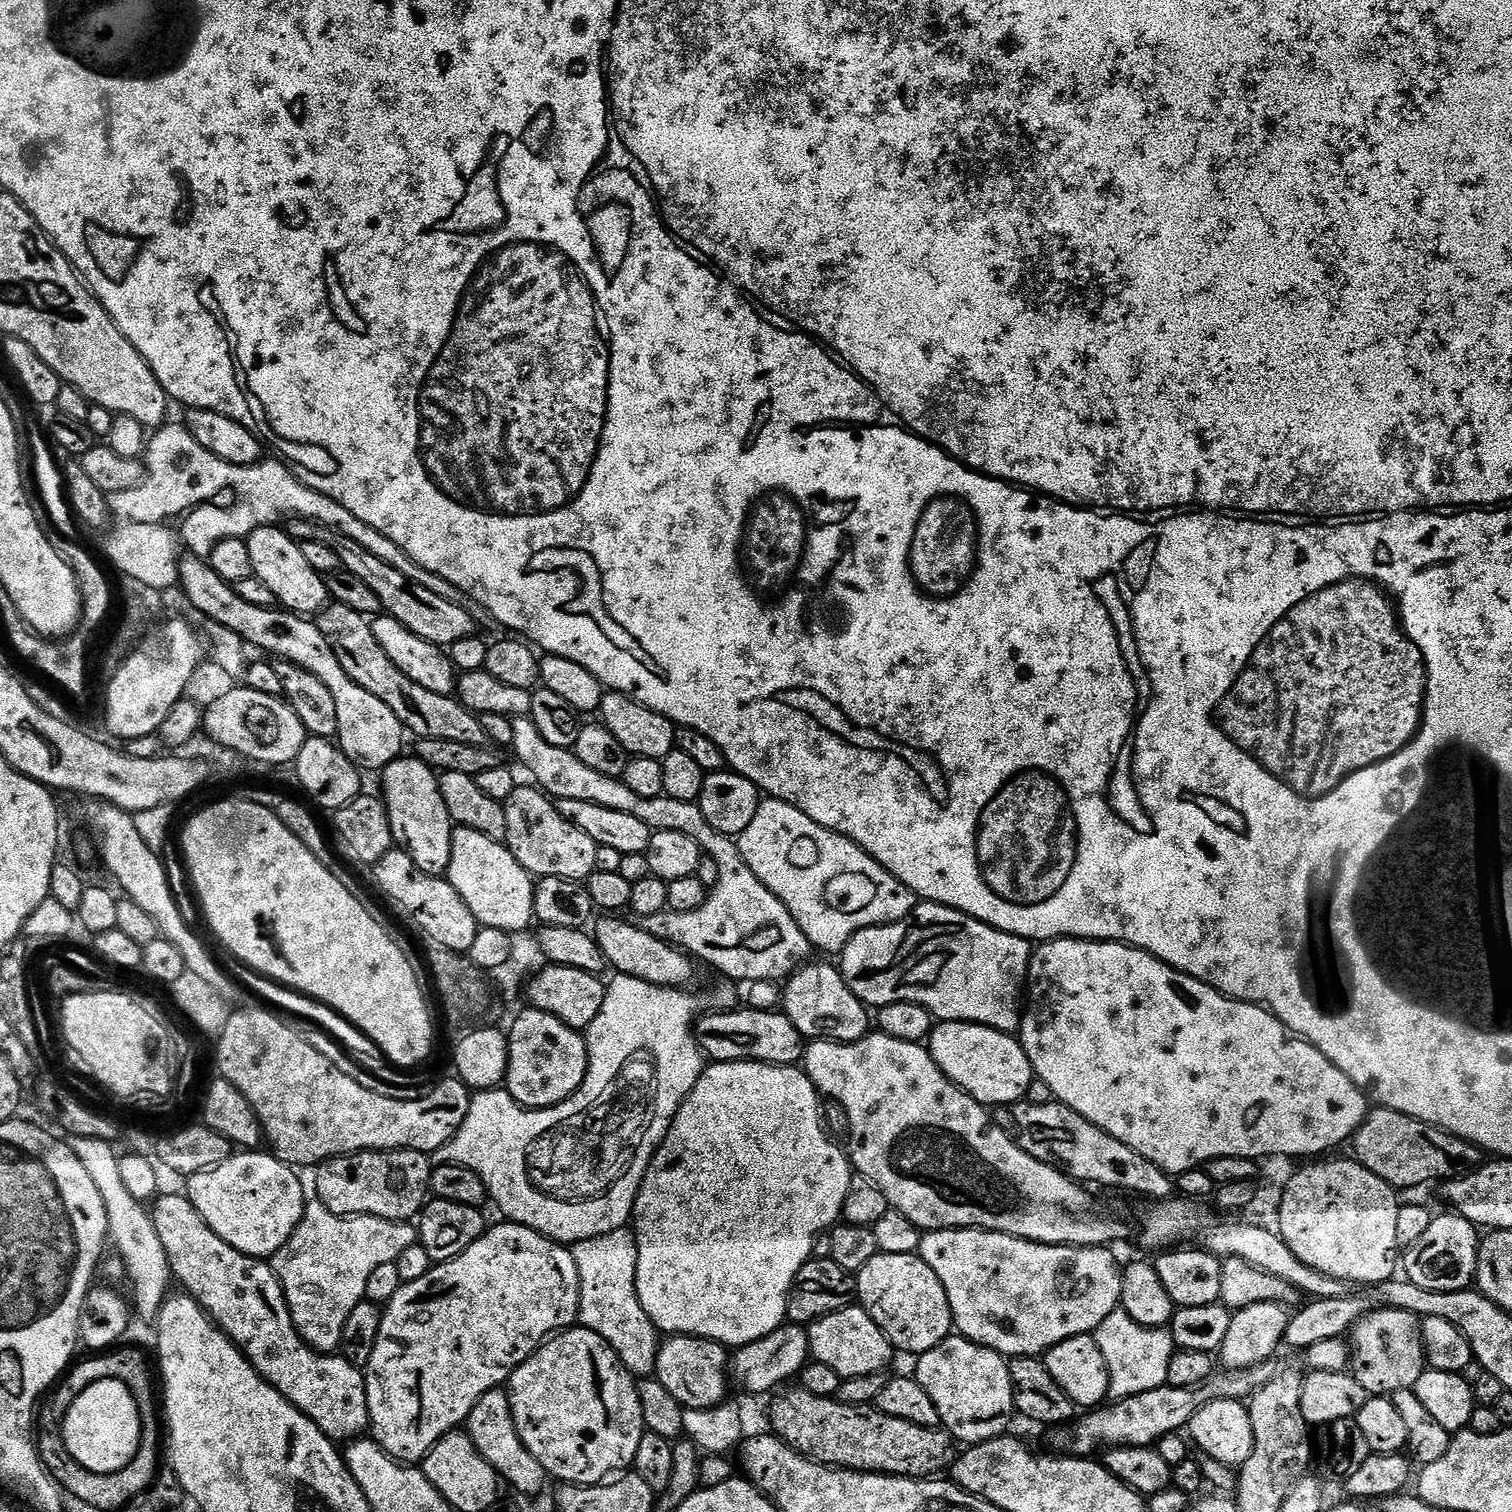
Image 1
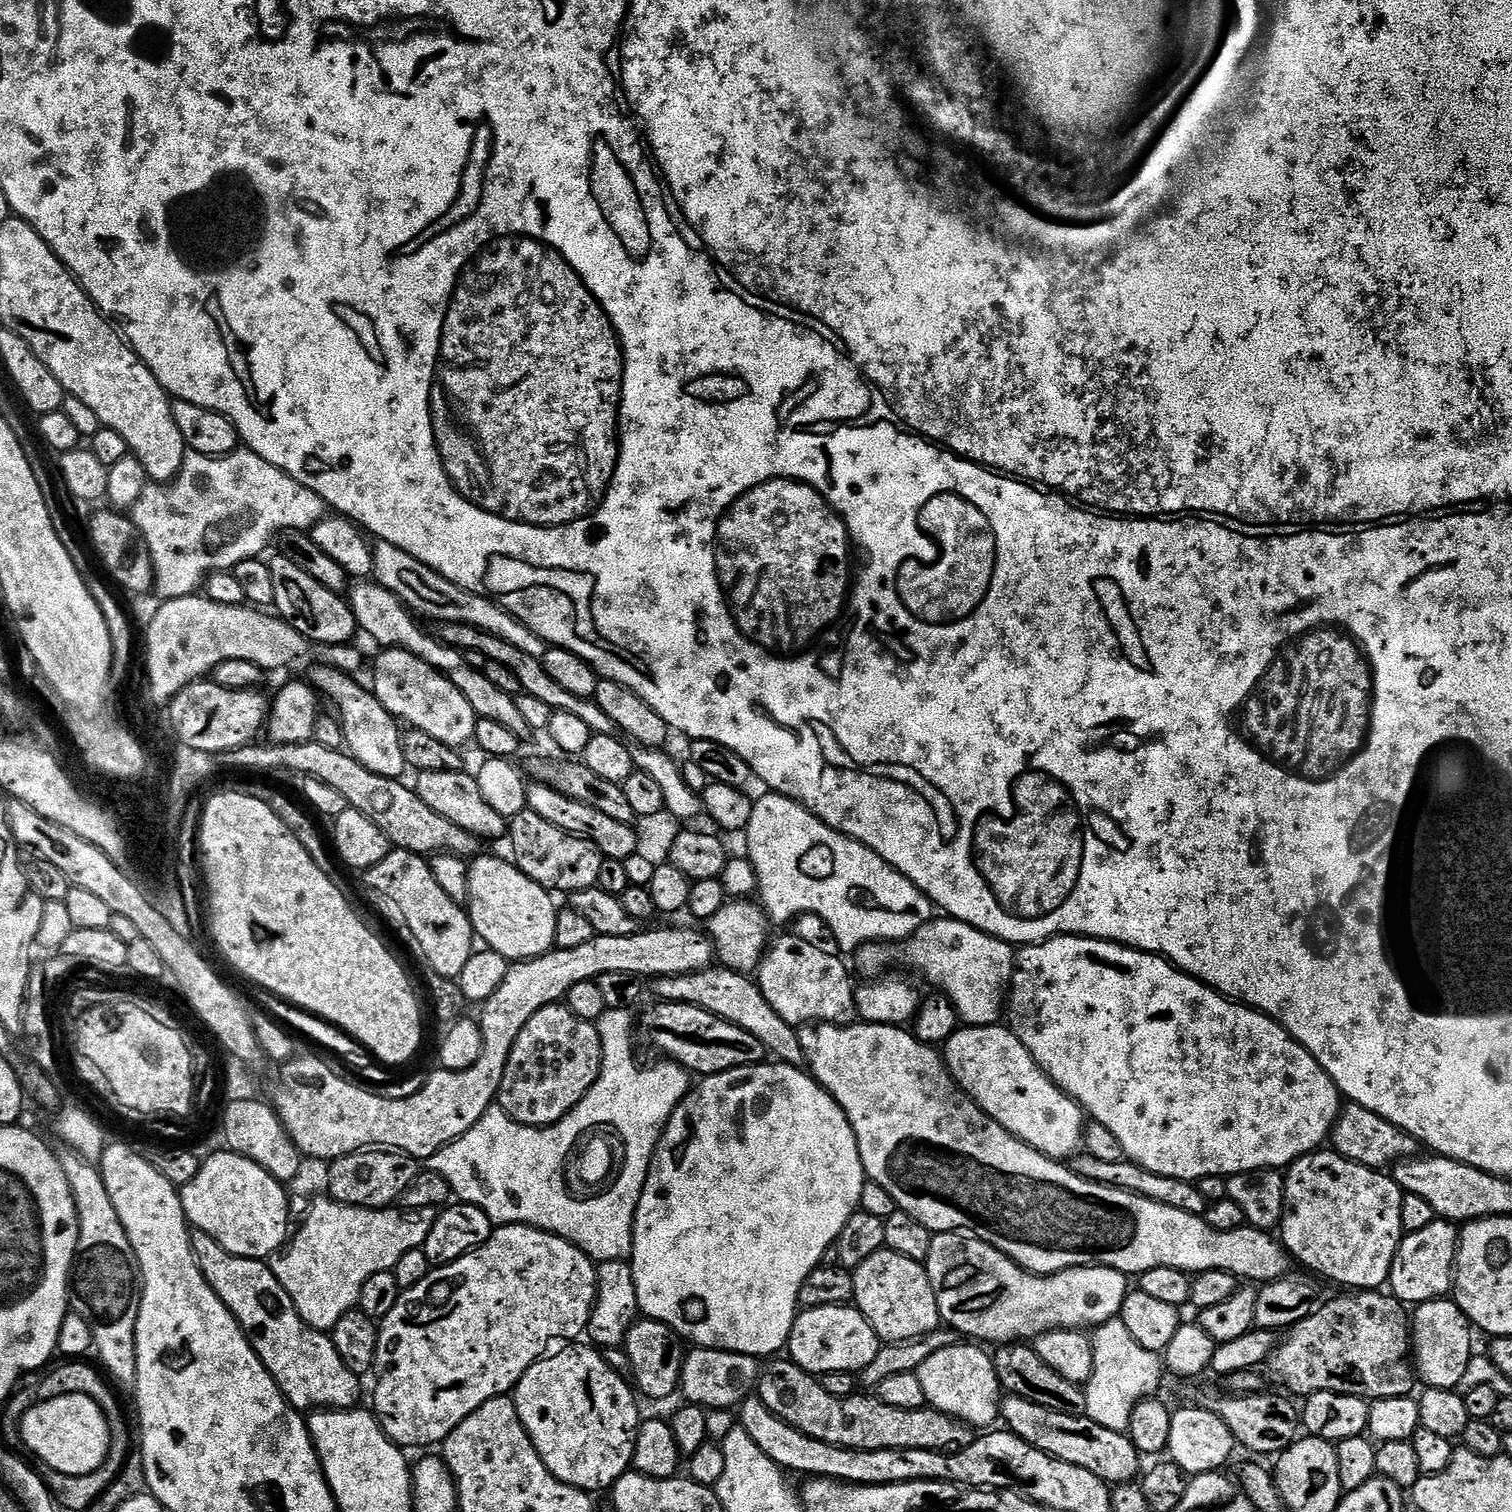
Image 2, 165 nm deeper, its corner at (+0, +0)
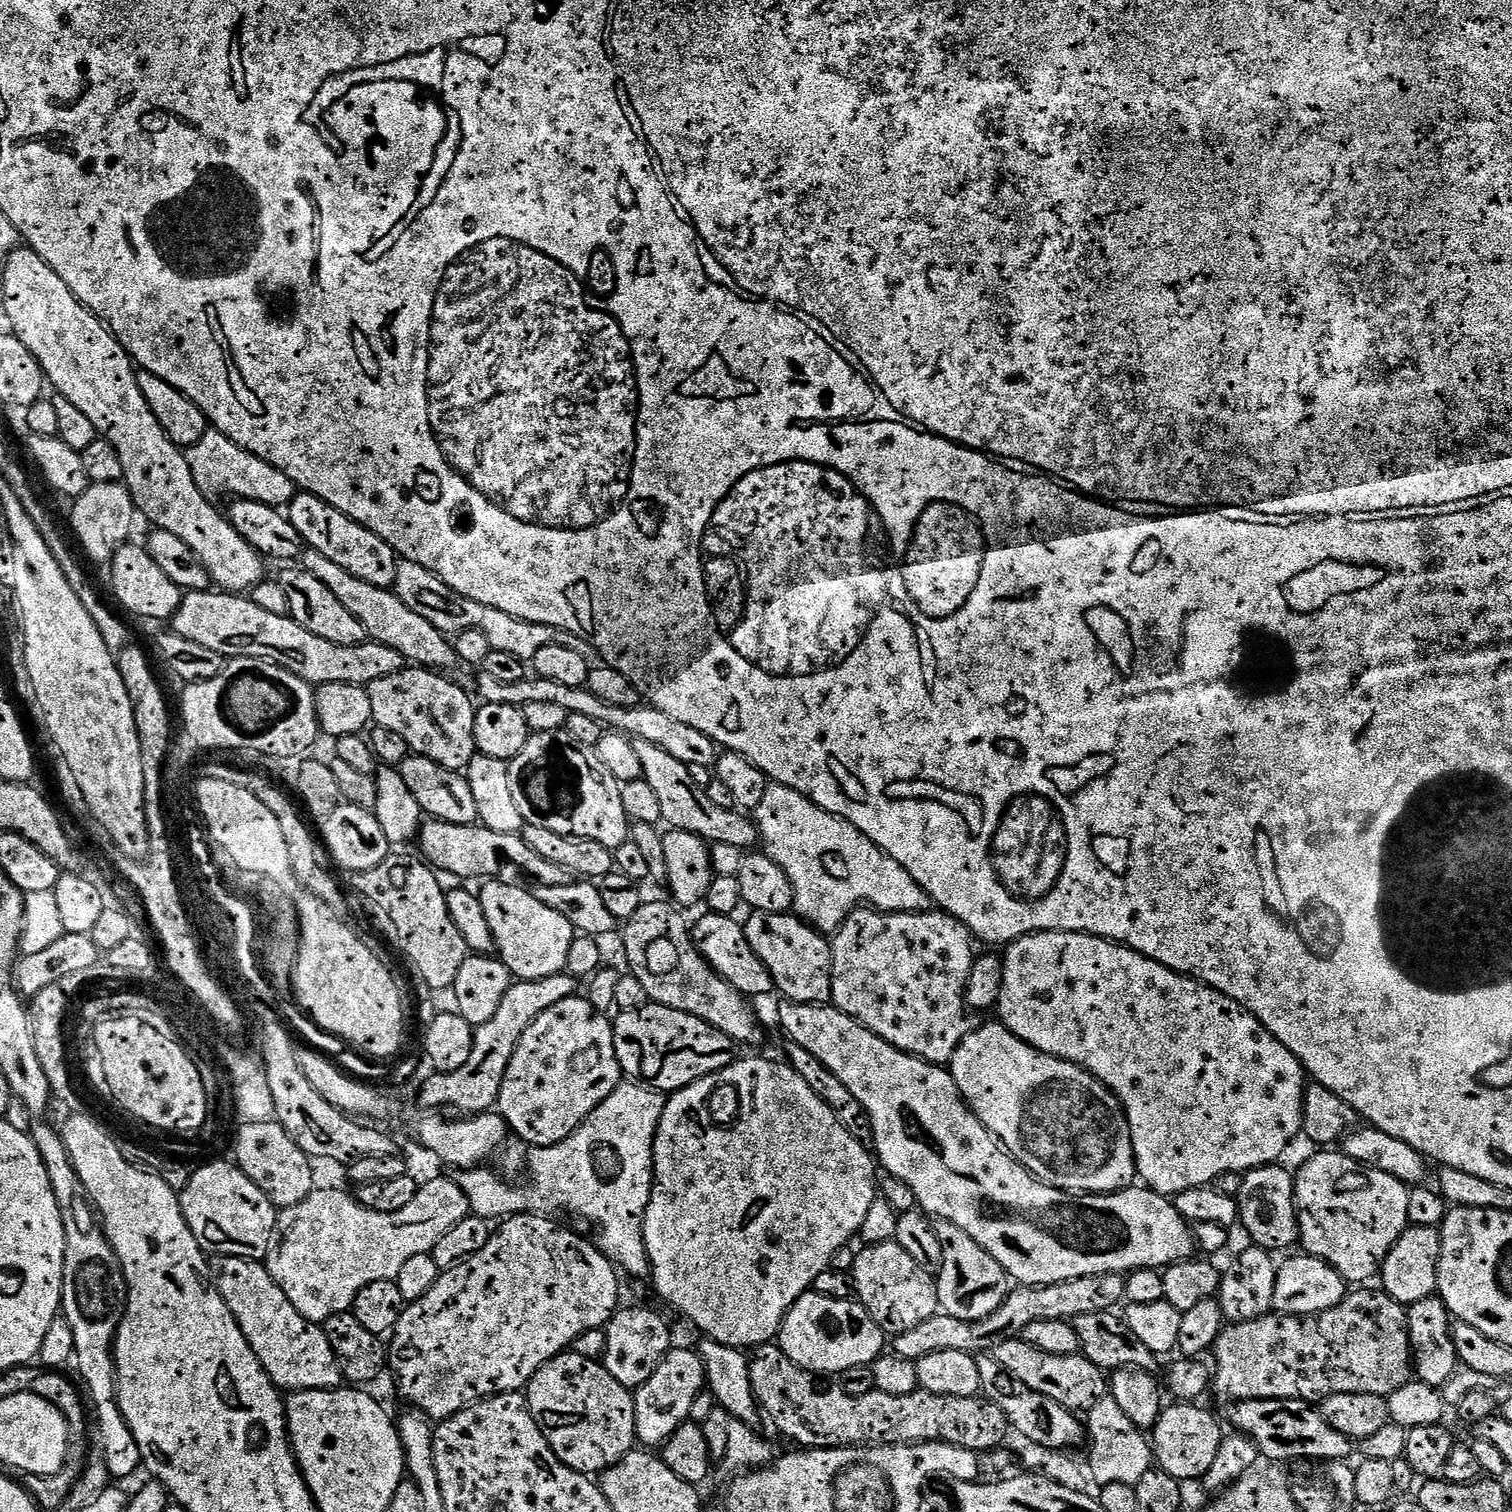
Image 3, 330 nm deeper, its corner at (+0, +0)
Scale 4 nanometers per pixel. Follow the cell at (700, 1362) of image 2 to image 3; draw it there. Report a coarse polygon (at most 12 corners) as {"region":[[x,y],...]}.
{"region":[[673,1347],[635,1389],[637,1441],[659,1449],[705,1391],[699,1351]]}

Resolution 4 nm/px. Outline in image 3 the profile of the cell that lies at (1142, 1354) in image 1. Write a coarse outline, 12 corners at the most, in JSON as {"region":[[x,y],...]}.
{"region":[[1109,1394],[1086,1413],[1095,1477],[1136,1485],[1154,1467],[1149,1437]]}

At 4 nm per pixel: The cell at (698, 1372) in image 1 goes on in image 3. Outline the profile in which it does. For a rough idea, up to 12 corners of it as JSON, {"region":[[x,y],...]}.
{"region":[[621,1307],[602,1357],[614,1382],[641,1388],[674,1347],[667,1322]]}

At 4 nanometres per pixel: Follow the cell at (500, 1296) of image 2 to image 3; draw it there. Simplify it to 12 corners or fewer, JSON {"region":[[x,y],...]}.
{"region":[[507,1217],[390,1334],[402,1399],[448,1420],[527,1389],[618,1311],[617,1269]]}

